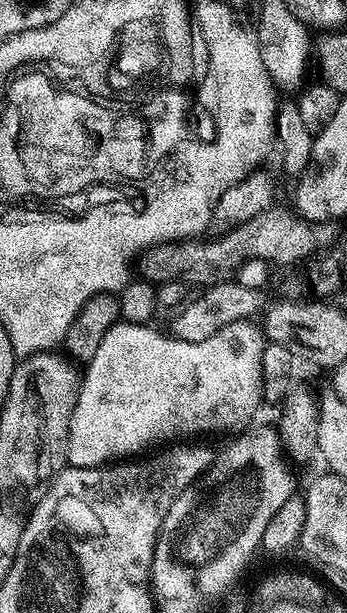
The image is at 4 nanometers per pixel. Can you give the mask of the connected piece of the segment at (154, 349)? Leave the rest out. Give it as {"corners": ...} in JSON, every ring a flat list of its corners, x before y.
{"corners":[[237,319,217,329,213,337,205,337,205,341,181,341,167,333,162,335,153,328,142,323,114,323,86,364,87,371,85,367,79,384,77,405,69,421,67,461,70,466,110,465,191,437,187,435,207,435,210,431,239,433,254,417,255,410,261,407,261,357,265,332,258,322]]}

